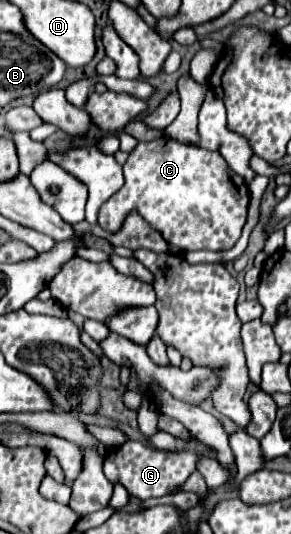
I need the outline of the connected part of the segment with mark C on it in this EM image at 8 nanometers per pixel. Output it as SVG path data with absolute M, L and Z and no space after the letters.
M160 135L152 141L138 141L124 163L124 179L124 185L100 207L98 223L104 231L120 231L126 217L136 211L166 243L180 251L226 251L240 239L250 193L248 185L232 175L220 153L182 145Z

